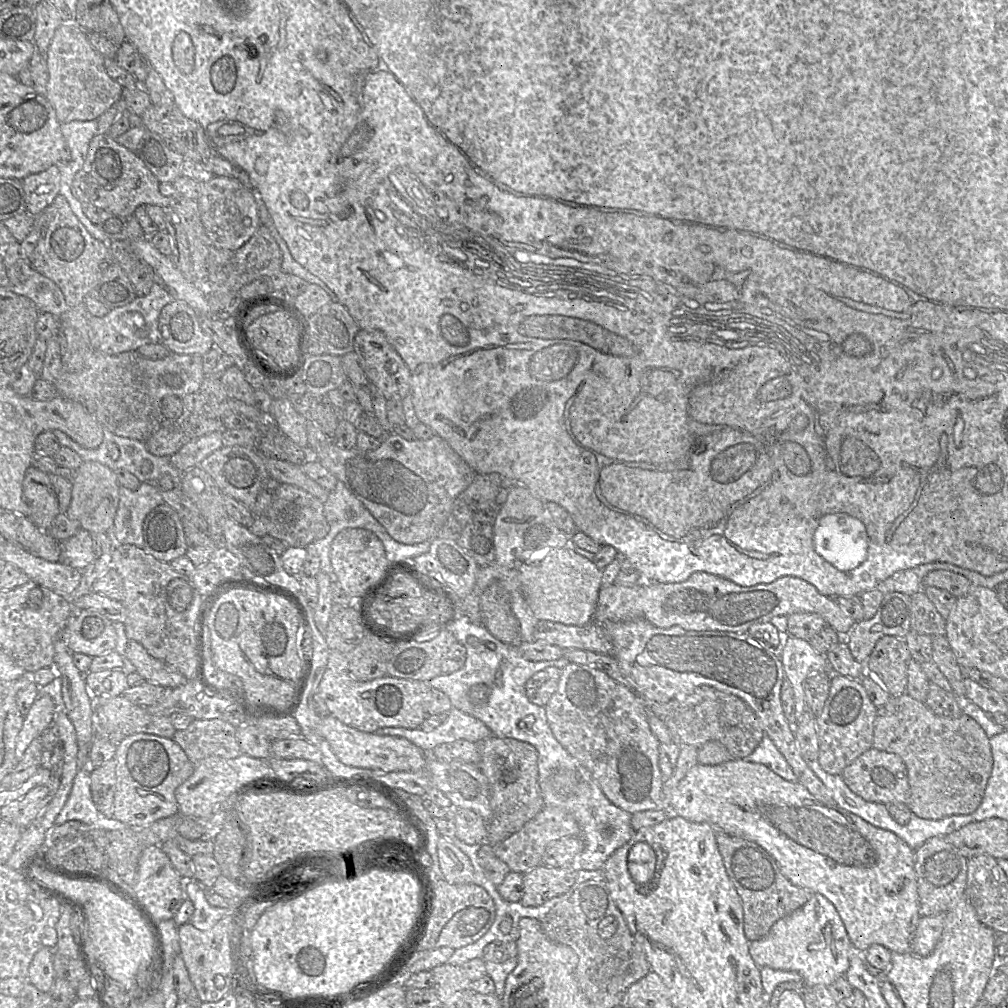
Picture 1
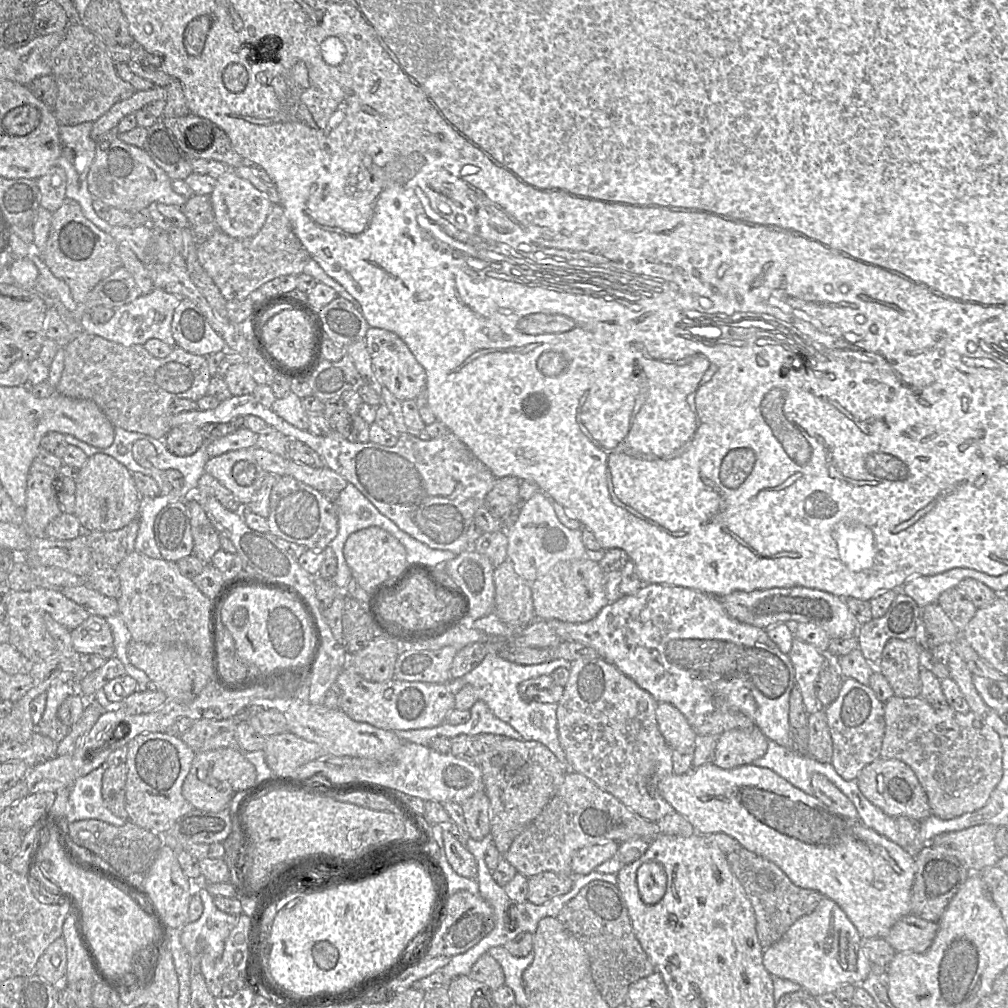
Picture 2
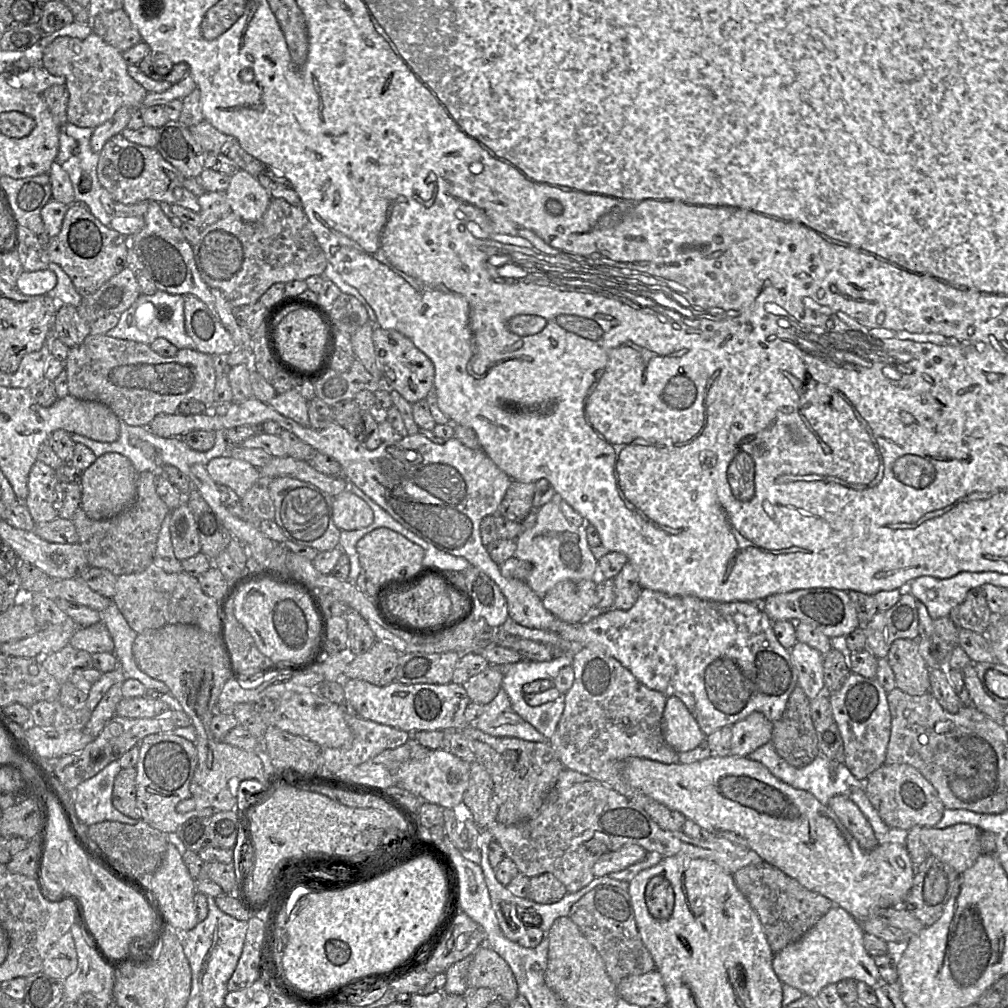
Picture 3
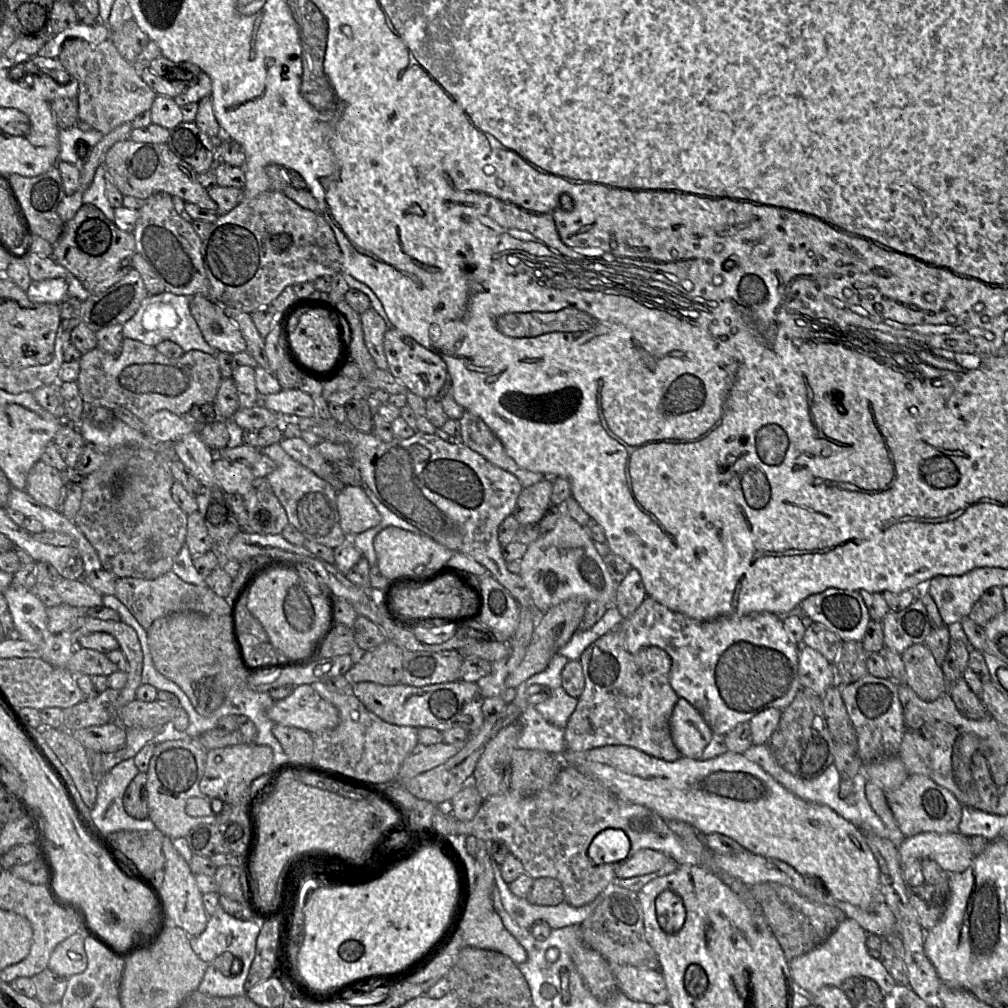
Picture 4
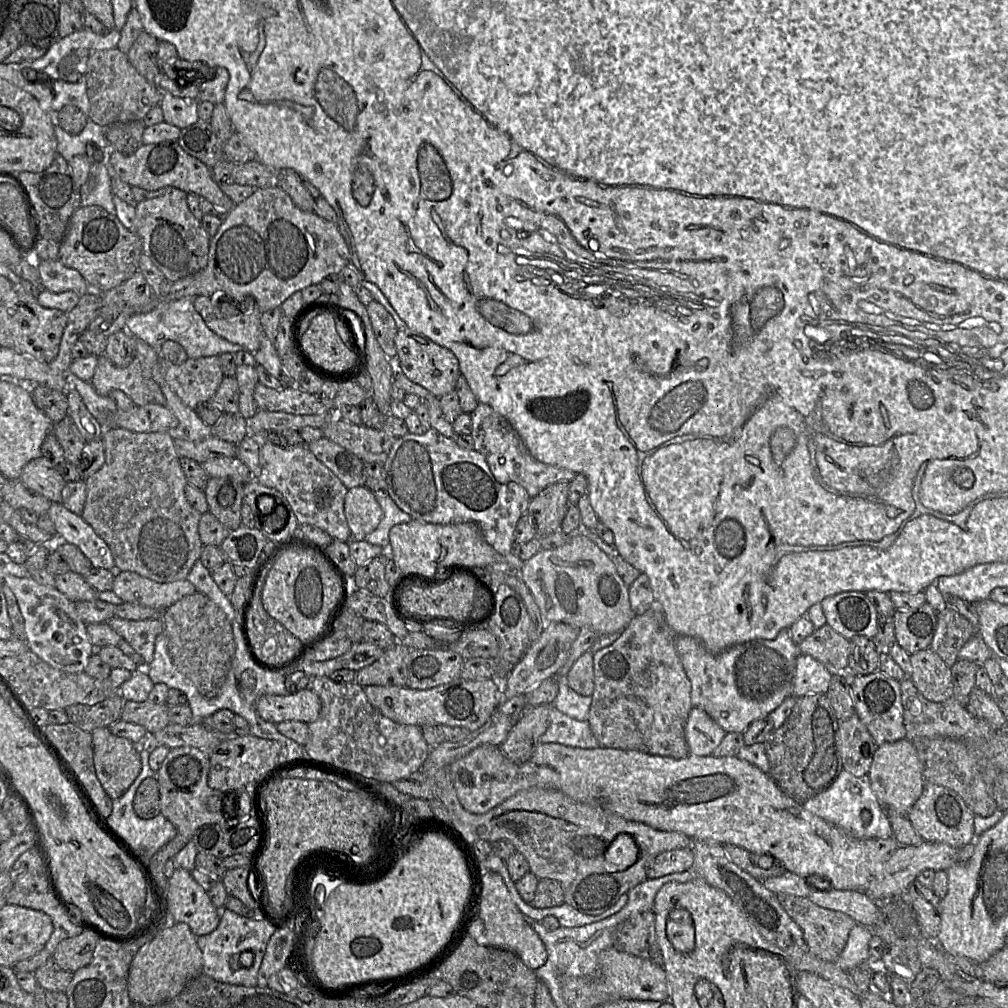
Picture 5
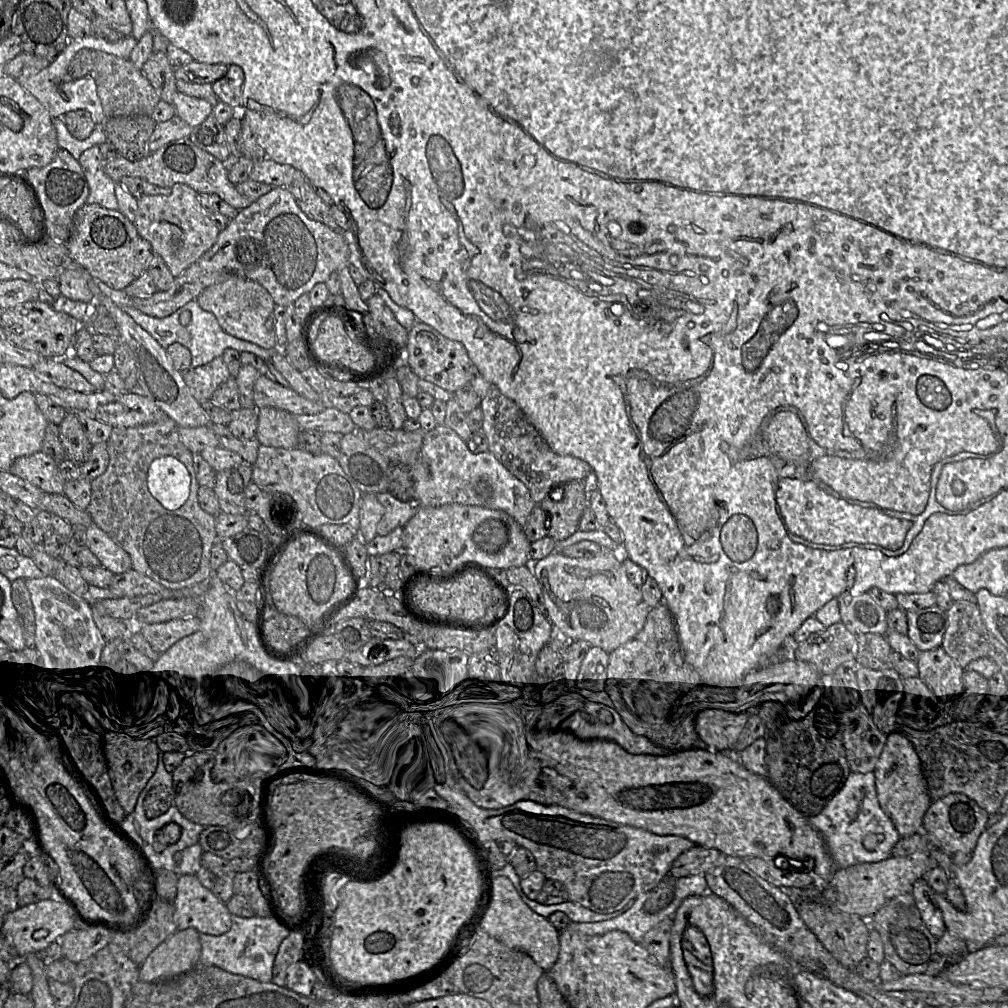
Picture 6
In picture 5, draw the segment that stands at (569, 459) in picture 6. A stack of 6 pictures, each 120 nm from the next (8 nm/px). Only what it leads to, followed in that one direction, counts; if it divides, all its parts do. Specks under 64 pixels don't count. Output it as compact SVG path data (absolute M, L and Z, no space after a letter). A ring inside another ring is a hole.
M479 402L471 412L471 418L474 450L484 456L498 482L516 482L533 498L551 484L570 482L576 477L577 473L572 470L549 465L533 457L511 423L488 404Z

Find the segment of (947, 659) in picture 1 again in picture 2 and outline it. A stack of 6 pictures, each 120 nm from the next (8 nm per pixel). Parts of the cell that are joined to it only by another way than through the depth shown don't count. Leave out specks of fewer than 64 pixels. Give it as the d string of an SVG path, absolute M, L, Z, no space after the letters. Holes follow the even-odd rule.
M954 650L947 662L947 668L949 670L949 677L955 681L967 701L969 711L984 717L989 709L973 685L973 674L968 669L964 660Z

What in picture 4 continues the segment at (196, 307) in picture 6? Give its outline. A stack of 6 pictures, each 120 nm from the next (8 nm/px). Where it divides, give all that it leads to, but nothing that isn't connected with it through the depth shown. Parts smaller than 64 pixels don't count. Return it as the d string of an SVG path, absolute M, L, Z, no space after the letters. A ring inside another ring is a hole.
M169 291L157 295L148 295L133 317L122 325L124 339L138 340L153 347L169 340L178 344L184 352L198 350L216 356L220 351L211 347L205 341L195 319L191 315L189 298L190 296L176 295Z

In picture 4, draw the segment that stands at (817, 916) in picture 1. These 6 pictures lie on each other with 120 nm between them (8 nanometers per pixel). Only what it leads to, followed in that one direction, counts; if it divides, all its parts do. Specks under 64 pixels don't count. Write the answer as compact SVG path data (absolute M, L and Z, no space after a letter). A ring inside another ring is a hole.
M846 917L824 943L789 961L790 974L796 987L803 993L813 994L824 986L840 987L845 979L858 976L874 980L880 987L883 996L888 995L895 987L896 982L881 962L868 954L866 937L867 932L855 920Z

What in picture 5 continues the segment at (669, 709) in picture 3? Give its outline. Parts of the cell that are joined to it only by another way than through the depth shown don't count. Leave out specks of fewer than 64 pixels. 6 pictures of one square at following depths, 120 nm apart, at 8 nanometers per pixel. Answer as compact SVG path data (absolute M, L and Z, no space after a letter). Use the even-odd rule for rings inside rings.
M693 707L685 724L689 753L710 756L727 733L701 708Z

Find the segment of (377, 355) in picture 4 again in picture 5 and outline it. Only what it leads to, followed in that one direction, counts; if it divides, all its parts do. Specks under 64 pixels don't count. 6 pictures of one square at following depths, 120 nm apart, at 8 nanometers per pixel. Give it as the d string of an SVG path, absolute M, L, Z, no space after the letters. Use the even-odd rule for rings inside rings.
M374 299L366 307L374 335L380 347L386 356L394 362L397 353L394 340L399 329L397 328L393 317L384 306Z

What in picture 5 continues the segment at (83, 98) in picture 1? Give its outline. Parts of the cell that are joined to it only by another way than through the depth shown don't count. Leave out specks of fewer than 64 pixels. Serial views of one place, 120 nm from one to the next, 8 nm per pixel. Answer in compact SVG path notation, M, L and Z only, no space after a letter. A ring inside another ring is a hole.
M118 47L92 49L86 80L90 103L88 119L102 127L118 122L142 121L161 99L162 92L136 70Z

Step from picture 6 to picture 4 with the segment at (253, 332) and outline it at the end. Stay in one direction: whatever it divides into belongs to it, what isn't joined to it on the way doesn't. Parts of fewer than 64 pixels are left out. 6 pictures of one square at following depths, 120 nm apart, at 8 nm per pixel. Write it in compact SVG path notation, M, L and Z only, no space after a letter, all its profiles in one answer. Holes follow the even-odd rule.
M192 295L189 308L205 341L211 347L229 354L246 351L241 331L223 307L207 297Z

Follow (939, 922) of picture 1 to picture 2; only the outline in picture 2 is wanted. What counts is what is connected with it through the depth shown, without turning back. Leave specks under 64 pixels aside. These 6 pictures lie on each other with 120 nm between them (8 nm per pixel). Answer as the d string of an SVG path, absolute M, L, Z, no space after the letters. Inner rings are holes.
M912 913L902 916L884 939L896 952L922 953L931 945L938 922L927 921Z

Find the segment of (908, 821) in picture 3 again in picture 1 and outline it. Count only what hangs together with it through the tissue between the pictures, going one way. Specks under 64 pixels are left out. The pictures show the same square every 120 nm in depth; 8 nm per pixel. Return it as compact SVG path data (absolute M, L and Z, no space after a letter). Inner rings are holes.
M870 748L842 771L840 775L847 787L867 802L906 804L909 784L906 767L900 757L892 753Z

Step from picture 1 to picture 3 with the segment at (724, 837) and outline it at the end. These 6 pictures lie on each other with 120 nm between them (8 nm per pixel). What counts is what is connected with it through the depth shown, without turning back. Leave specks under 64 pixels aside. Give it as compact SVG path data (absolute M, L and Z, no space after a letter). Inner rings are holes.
M767 863L745 866L736 871L733 878L758 914L774 954L797 942L834 905L827 897L806 889L798 881Z

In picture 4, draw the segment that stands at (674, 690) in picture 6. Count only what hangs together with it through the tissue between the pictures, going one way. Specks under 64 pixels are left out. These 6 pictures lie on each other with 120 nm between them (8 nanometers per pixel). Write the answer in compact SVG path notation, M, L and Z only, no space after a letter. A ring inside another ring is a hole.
M618 627L588 646L579 661L585 686L564 728L566 750L582 752L623 745L667 762L682 757L671 736L670 718L679 696L669 682L672 663L664 650L649 646L630 653Z

